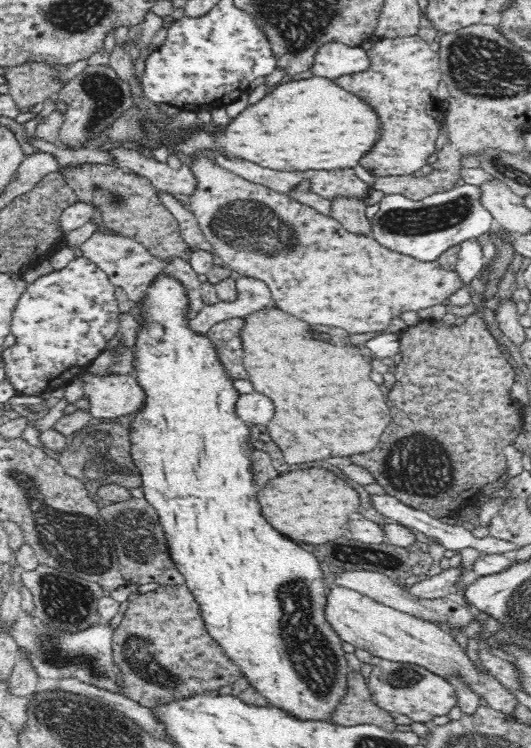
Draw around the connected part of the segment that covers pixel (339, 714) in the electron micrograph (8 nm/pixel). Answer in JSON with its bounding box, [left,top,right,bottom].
[331,671,398,732]

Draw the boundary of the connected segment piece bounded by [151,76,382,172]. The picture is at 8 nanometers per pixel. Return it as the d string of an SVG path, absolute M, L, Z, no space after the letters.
M315 76L308 80L296 80L296 82L278 86L266 98L262 98L260 102L256 102L254 106L248 106L242 114L238 114L223 132L213 135L210 134L210 131L200 128L198 131L186 135L186 138L182 138L180 142L173 143L172 146L160 142L160 145L152 148L151 151L156 160L163 163L167 162L170 155L180 154L180 152L188 161L194 158L194 153L197 150L207 148L226 153L232 159L248 160L264 166L264 168L274 168L277 171L339 171L358 166L358 160L366 152L370 152L380 141L381 133L381 121L377 116L376 109L372 109L372 106L358 96L342 90L332 79Z

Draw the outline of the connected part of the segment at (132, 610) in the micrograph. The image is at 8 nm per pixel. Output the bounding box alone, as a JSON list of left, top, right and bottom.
[112,585,243,708]

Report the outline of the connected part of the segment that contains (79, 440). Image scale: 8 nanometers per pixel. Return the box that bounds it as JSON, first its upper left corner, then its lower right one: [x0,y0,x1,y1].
[67,420,143,489]

